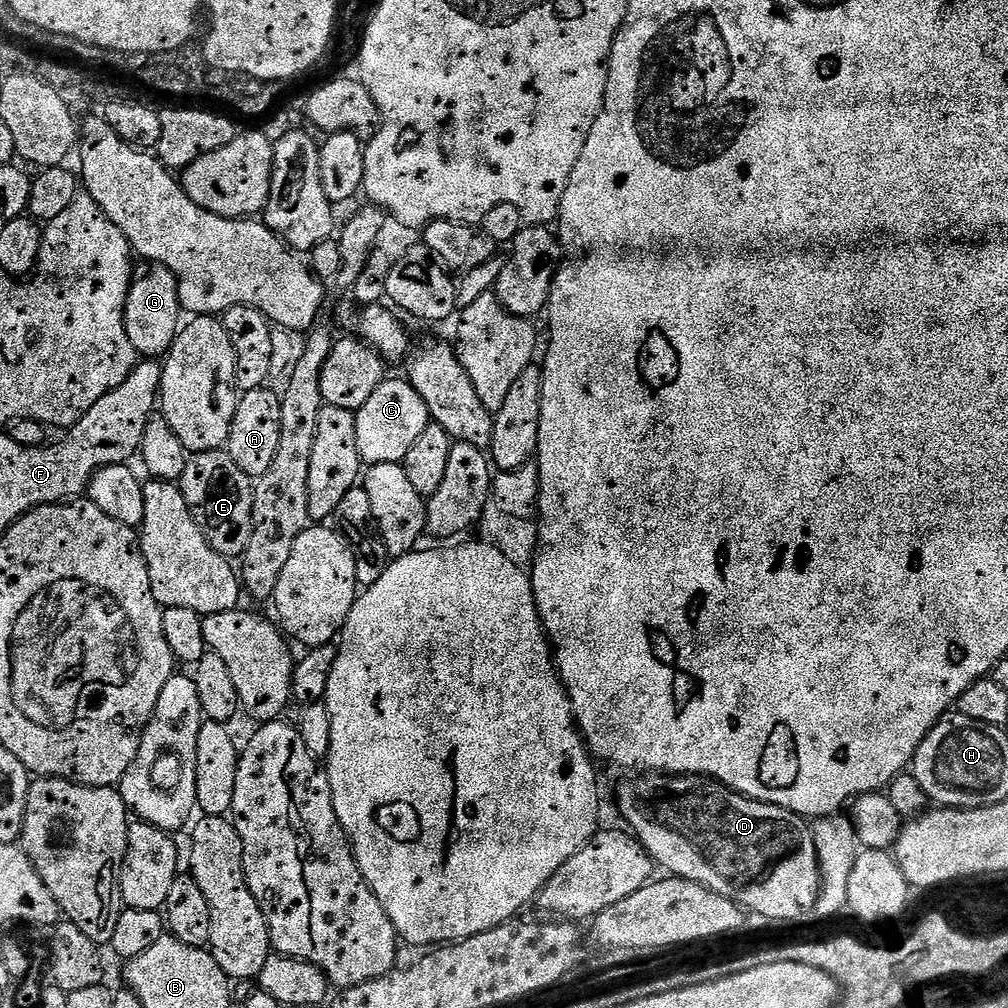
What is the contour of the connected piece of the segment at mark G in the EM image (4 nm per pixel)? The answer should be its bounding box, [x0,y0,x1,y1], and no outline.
[124,262,182,357]

